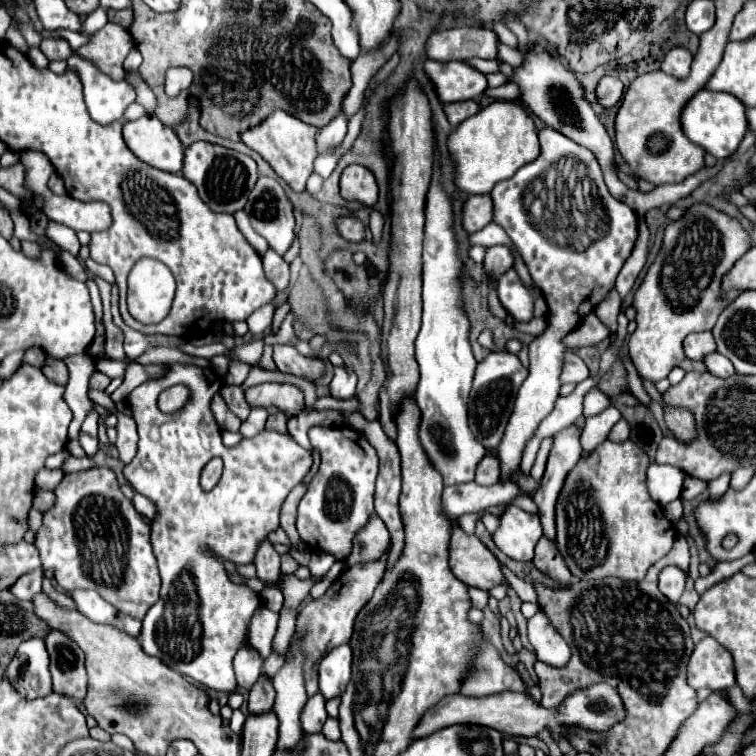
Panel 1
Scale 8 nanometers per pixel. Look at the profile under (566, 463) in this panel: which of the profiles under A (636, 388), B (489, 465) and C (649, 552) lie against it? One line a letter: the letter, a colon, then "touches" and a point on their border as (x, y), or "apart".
A: apart
B: apart
C: touches (558, 497)

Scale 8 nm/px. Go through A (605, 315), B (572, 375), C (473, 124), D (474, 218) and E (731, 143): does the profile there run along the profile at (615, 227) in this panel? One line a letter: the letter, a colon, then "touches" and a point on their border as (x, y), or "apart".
A: touches (604, 299)
B: touches (562, 367)
C: touches (522, 165)
D: touches (493, 205)
E: apart

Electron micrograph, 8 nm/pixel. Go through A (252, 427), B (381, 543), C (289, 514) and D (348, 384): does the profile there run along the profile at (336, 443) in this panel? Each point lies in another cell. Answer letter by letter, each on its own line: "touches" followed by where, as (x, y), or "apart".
A: apart
B: touches (356, 536)
C: touches (296, 520)
D: apart

